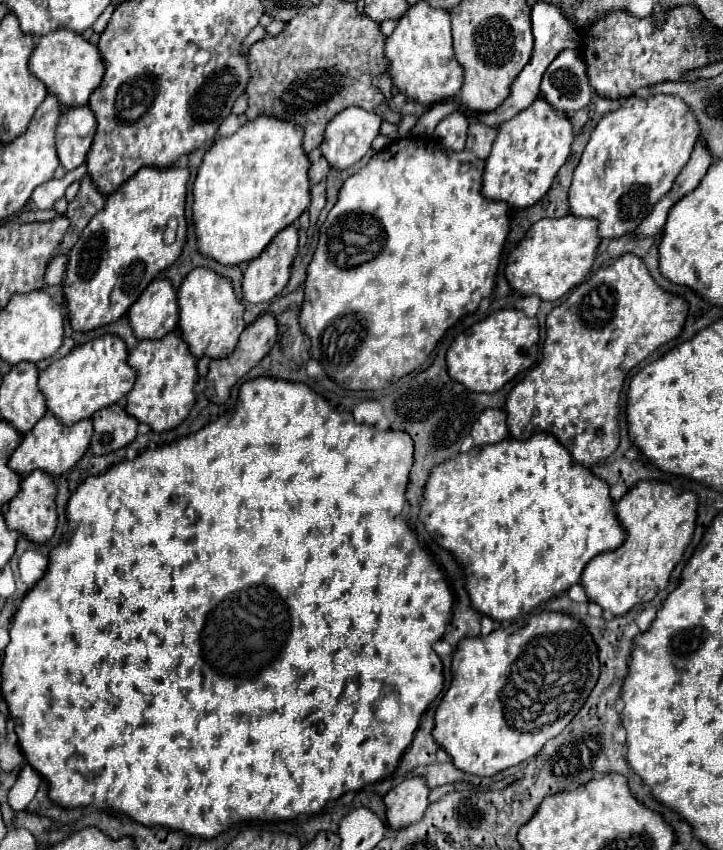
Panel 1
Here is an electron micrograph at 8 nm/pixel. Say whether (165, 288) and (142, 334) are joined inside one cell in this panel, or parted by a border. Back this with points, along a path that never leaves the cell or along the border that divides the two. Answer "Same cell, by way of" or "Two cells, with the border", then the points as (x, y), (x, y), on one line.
Same cell, by way of (159, 313)

